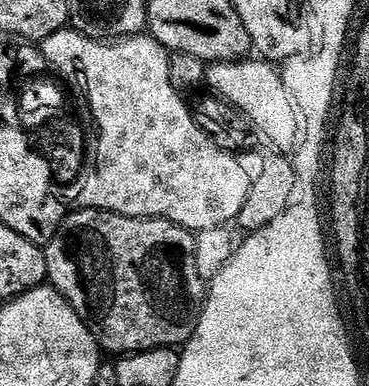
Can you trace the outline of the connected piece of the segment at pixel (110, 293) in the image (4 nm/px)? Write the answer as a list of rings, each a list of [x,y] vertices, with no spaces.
[[[85,208],[75,212],[79,213],[66,214],[61,237],[75,249],[79,273],[87,280],[100,346],[116,355],[182,346],[183,333],[191,335],[183,313],[183,277],[179,277],[183,228],[159,217],[126,217]]]

